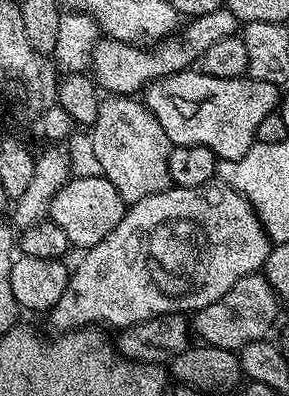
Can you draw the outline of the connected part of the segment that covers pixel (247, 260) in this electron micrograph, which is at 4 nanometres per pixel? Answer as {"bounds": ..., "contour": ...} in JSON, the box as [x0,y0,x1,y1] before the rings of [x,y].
{"bounds":[48,182,272,333],"contour":[[[221,182],[201,184],[195,188],[171,186],[163,192],[140,198],[127,207],[120,226],[96,246],[85,249],[82,261],[73,265],[70,281],[60,294],[60,302],[50,309],[48,319],[59,333],[75,328],[111,324],[114,330],[131,328],[157,316],[193,314],[207,308],[216,298],[224,298],[240,278],[261,273],[268,258],[272,241],[254,207]]]}

